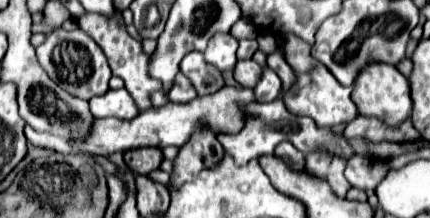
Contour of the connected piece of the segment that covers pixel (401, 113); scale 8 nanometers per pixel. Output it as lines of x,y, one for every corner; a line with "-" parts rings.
374,62
374,66
366,66
368,70
362,70
362,76
358,76
358,82
354,82
352,98
358,106
358,112
362,116
376,116
388,126
396,126
404,122
412,110
410,100
410,84
406,76
402,76
396,66
382,66
380,62

